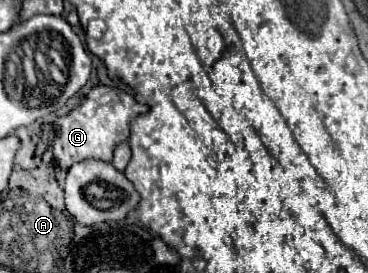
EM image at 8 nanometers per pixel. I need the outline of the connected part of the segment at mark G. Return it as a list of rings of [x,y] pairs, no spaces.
[[[97,84],[89,90],[89,94],[85,96],[81,108],[71,110],[65,116],[59,116],[53,126],[55,126],[55,140],[53,140],[53,160],[51,166],[59,168],[59,170],[69,170],[75,162],[81,160],[103,160],[103,162],[111,162],[115,146],[123,144],[129,140],[129,122],[141,114],[145,114],[149,108],[141,106],[135,102],[135,98],[127,92],[119,92],[119,100],[107,100],[107,94],[111,92],[109,86],[105,84]]]

